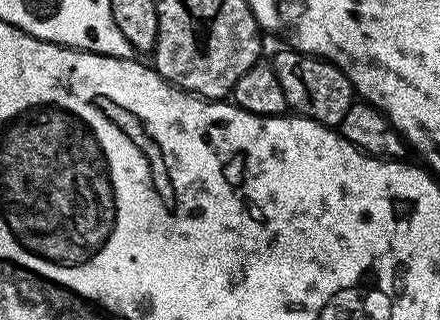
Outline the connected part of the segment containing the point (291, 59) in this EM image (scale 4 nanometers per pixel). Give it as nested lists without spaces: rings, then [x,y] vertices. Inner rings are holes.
[[[284,48],[271,58],[275,68],[275,77],[283,88],[283,96],[287,96],[289,110],[294,115],[310,118],[324,126],[340,127],[343,116],[347,116],[347,108],[355,100],[355,91],[351,80],[334,62],[326,62],[316,58],[314,54],[304,54],[301,50]]]

